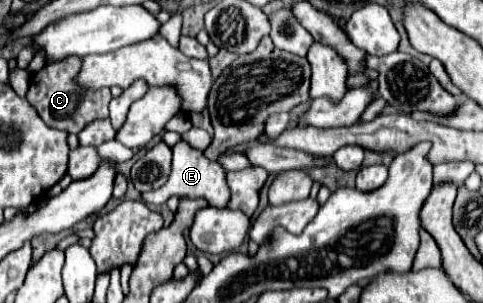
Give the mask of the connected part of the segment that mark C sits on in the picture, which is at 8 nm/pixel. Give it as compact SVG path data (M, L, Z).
M67 57L65 61L49 63L39 73L31 75L27 99L37 109L41 119L53 129L61 129L67 133L79 133L91 121L109 117L107 105L111 101L111 91L107 87L97 89L97 91L89 91L89 89L77 85L75 79L77 79L79 71L81 71L81 59L79 57Z

